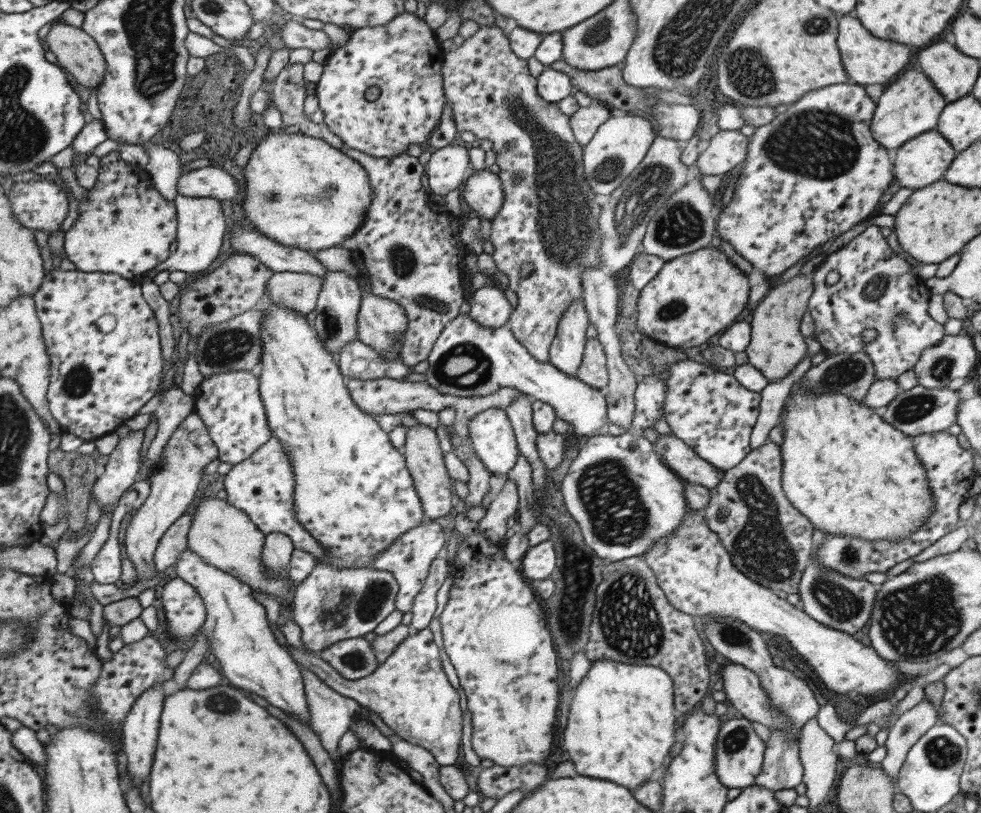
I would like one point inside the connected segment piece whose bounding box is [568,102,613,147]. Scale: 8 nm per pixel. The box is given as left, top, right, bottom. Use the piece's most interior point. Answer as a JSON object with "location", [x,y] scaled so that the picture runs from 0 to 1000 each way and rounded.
{"location":[595,149]}

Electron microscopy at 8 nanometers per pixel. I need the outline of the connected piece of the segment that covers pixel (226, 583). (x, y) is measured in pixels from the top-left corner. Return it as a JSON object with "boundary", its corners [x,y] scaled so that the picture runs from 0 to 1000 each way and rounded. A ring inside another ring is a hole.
{"boundary":[[[193,674],[181,684],[177,694],[180,711],[194,718],[208,740],[210,761],[205,775],[212,787],[213,802],[223,814],[225,829],[238,845],[250,852],[259,851],[276,868],[284,871],[316,894],[315,875],[309,838],[303,815],[280,786],[272,770],[270,750],[256,734],[256,723],[248,715],[209,694]]]}

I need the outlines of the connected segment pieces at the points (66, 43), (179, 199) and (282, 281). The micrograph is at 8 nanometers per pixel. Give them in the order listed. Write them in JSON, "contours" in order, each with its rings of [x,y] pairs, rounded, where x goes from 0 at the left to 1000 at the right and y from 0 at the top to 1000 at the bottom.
{"contours":[[[[58,25],[53,28],[45,48],[49,62],[56,68],[56,77],[67,89],[71,98],[76,98],[91,111],[101,106],[108,79],[100,55],[88,39]]],[[[179,239],[175,250],[179,263],[178,309],[162,327],[153,331],[147,339],[142,339],[139,344],[141,348],[146,344],[154,346],[154,342],[164,332],[171,335],[182,332],[182,335],[189,337],[203,337],[207,332],[211,332],[215,327],[215,322],[223,315],[223,308],[225,308],[225,300],[227,300],[225,295],[227,295],[227,285],[229,285],[229,268],[225,262],[224,248],[213,242],[196,245]]],[[[280,335],[271,347],[276,370],[309,390],[321,380],[327,351],[327,341],[312,335]]]]}

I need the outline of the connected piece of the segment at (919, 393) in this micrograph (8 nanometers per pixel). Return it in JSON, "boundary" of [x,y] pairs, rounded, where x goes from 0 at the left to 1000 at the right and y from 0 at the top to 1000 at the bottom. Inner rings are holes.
{"boundary":[[[937,474],[924,481],[917,480],[914,487],[902,498],[902,507],[898,509],[898,514],[904,522],[908,522],[909,526],[929,539],[939,534],[965,530],[965,526],[975,522],[973,513],[977,494],[984,488],[984,483],[983,480],[941,477]]]}

